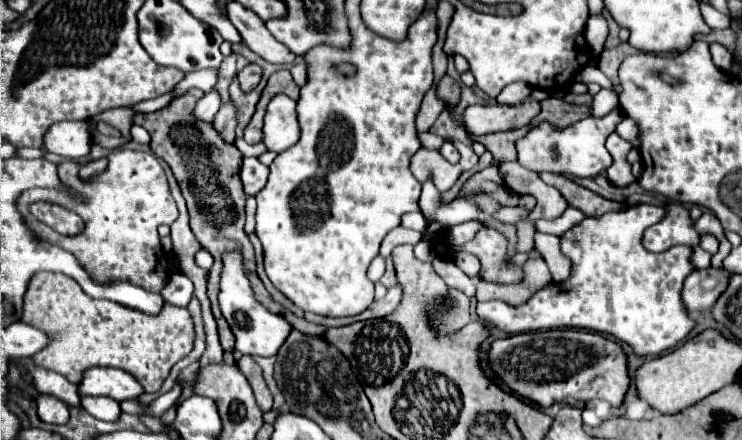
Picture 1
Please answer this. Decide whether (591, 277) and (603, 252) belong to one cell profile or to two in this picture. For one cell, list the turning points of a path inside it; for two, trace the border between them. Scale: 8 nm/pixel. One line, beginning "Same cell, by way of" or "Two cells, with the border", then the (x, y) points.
Same cell, by way of (589, 268)

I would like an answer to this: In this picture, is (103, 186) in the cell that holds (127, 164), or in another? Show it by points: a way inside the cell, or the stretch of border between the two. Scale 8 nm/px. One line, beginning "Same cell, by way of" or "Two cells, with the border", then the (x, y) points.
Same cell, by way of (126, 187)

